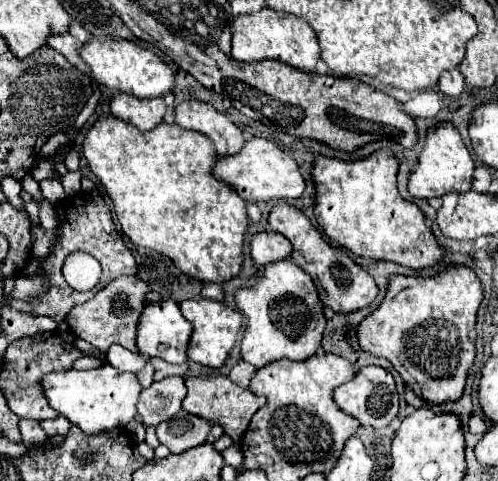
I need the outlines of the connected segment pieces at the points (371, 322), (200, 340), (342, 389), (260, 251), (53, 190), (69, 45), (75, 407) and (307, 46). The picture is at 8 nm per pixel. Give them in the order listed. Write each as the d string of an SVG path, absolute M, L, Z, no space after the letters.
M448 265L430 277L390 275L382 303L358 325L358 343L364 351L388 359L422 399L456 401L474 363L476 349L468 341L468 331L474 329L482 297L482 285L466 265Z
M188 299L188 301L180 303L180 309L194 327L194 331L190 335L188 351L186 351L188 361L196 361L196 363L208 365L208 367L220 367L236 343L238 331L244 323L242 313L230 309L228 305L224 305L220 301L212 301L212 299Z
M368 365L368 367L358 369L352 381L348 381L348 383L340 385L338 389L334 389L332 397L334 397L336 405L344 413L358 419L362 427L374 427L374 429L386 427L386 425L390 425L390 421L398 413L398 393L396 393L394 377L378 365Z
M256 233L250 241L250 255L256 265L266 265L270 261L280 261L290 257L290 241L280 233Z
M44 179L44 181L40 183L40 189L42 189L42 195L44 195L50 203L58 203L60 199L64 199L64 189L62 189L60 179Z
M52 33L50 39L48 39L48 45L52 49L56 49L58 53L62 53L72 65L80 67L80 55L78 55L78 49L82 47L82 43L70 35L70 33Z
M102 365L90 371L70 369L64 373L50 373L44 377L42 387L50 407L58 409L60 415L78 425L86 435L106 433L134 421L138 415L136 403L142 391L142 385L134 373L118 373L118 369L112 365Z
M262 7L258 13L238 15L230 25L230 33L232 33L232 55L238 61L252 63L262 59L280 59L302 71L314 71L314 65L320 59L316 33L310 29L306 21L302 21L296 15L288 15L284 11Z

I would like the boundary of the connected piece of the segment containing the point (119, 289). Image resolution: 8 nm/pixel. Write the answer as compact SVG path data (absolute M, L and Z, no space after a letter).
M136 275L118 277L110 285L106 285L102 291L98 291L92 299L74 307L68 313L66 323L70 325L72 333L78 339L88 341L90 345L100 349L102 353L106 353L108 347L114 343L136 353L138 349L136 349L136 341L134 341L134 329L138 325L138 313L142 311L142 305L146 301L146 297L144 297L146 291L148 291L148 285L140 277L136 277Z

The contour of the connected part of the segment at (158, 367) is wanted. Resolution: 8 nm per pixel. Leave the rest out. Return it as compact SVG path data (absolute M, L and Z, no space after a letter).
M150 359L150 361L154 365L154 381L162 381L164 377L170 377L170 375L186 375L188 373L188 363L172 365L162 359Z

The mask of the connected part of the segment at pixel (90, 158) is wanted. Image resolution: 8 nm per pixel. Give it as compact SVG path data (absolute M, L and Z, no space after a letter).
M100 115L84 137L82 155L106 195L112 199L122 233L130 237L134 245L154 249L170 257L182 273L198 281L220 283L240 271L242 243L248 227L246 203L234 189L212 177L210 171L216 161L216 153L206 135L164 121L150 131L140 131L118 117Z

